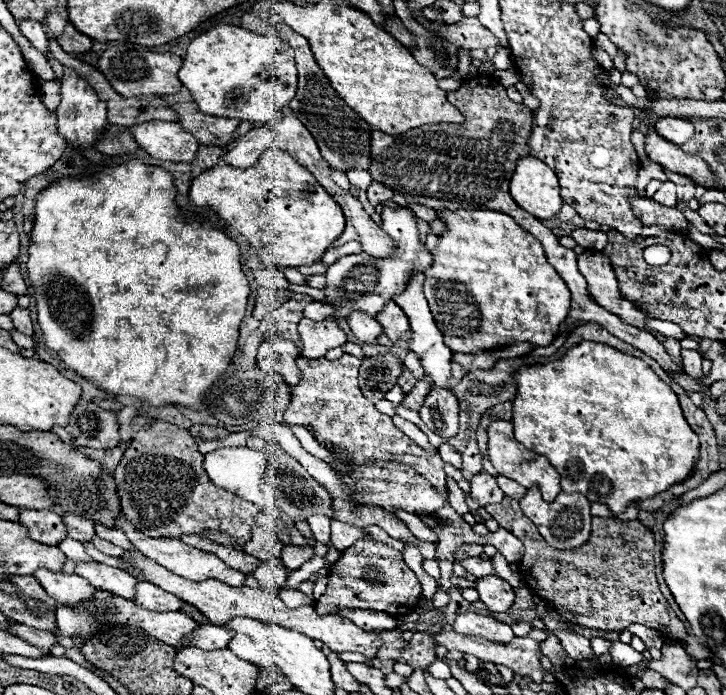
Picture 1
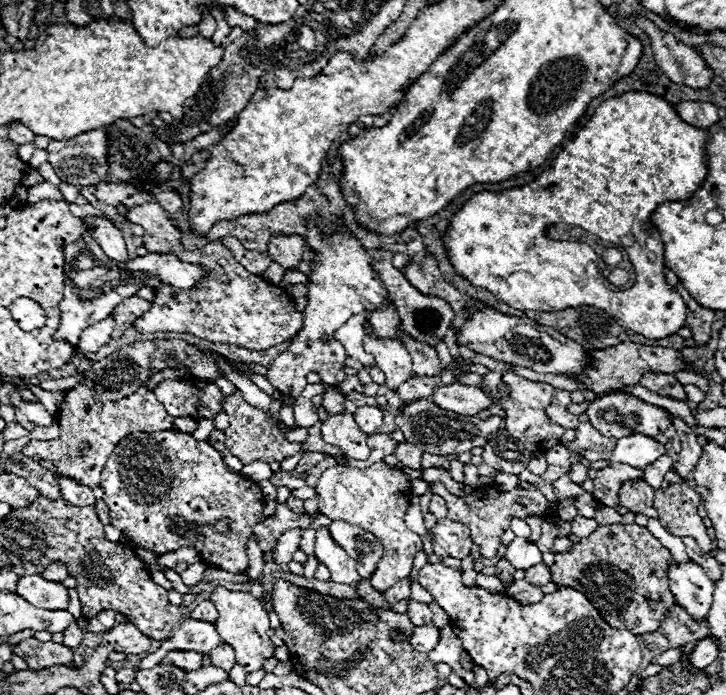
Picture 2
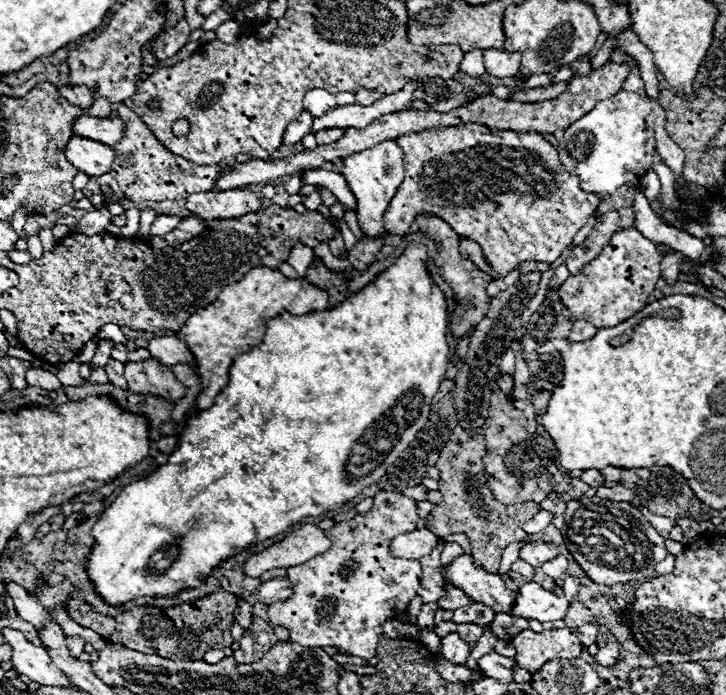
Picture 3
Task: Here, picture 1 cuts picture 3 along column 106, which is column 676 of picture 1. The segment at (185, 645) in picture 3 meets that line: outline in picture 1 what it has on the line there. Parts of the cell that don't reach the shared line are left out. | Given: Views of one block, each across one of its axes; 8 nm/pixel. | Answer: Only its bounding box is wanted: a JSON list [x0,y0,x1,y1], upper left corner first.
[486,496,688,642]

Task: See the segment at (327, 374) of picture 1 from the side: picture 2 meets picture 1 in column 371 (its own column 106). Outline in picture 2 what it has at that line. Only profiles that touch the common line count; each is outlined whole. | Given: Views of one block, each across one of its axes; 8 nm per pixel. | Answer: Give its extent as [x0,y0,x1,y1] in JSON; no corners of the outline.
[22,384,174,488]

